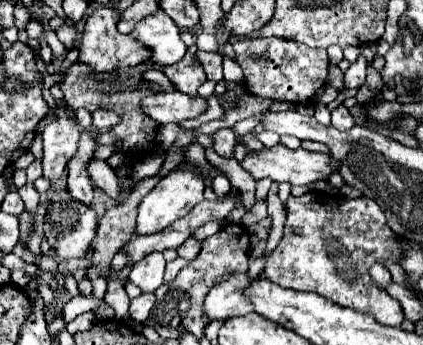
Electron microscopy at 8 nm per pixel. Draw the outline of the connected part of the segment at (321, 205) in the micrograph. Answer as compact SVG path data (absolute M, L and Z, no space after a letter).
M307 192L285 202L287 222L279 246L269 254L263 276L289 290L315 292L339 306L377 318L387 326L403 322L403 310L383 288L371 280L369 268L379 260L403 260L403 244L389 230L383 210L371 198L333 198L323 192Z

